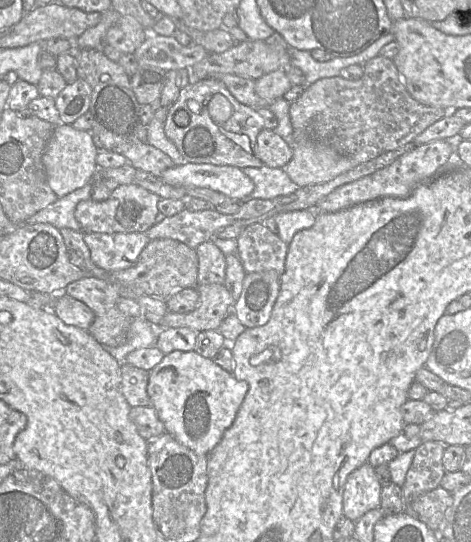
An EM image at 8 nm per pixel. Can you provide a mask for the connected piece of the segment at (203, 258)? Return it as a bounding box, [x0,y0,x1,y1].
[198,240,226,285]

